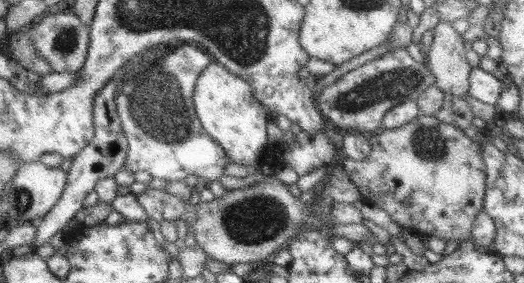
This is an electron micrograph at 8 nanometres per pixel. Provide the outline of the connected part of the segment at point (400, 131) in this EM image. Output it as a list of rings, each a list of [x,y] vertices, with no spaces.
[[[420,115],[415,117],[415,120],[405,124],[404,126],[386,129],[381,134],[370,134],[369,143],[371,151],[365,160],[353,161],[351,158],[345,158],[341,165],[343,169],[349,176],[349,179],[357,186],[359,193],[363,198],[364,203],[370,203],[371,205],[378,206],[388,212],[389,216],[395,221],[399,226],[410,228],[414,232],[425,234],[427,236],[438,236],[443,240],[455,240],[458,242],[458,246],[465,242],[472,242],[472,224],[474,223],[475,217],[484,210],[484,195],[485,195],[485,169],[486,166],[481,160],[481,145],[479,139],[469,139],[467,135],[464,134],[460,128],[457,128],[451,124],[445,124],[445,122],[440,122],[436,117]]]

